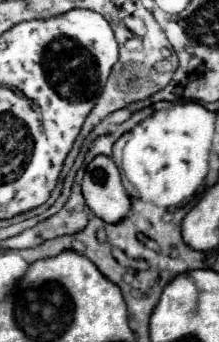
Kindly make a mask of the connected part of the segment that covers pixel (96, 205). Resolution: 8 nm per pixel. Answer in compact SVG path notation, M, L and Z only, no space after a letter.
M98 155L86 167L82 195L90 211L110 225L120 223L130 211L130 197L122 187L120 171L112 157Z

